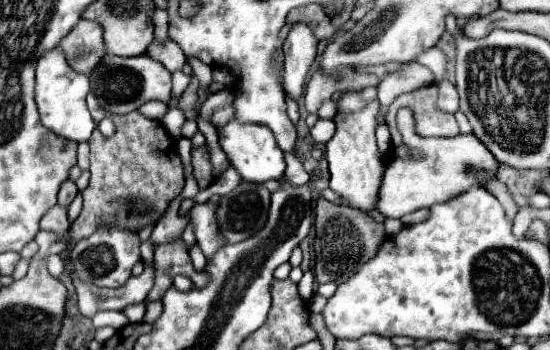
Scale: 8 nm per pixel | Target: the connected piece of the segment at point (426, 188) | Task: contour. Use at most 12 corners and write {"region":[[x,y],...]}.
{"region":[[399,110],[403,144],[387,160],[375,210],[401,218],[495,176],[473,134],[421,138]]}

